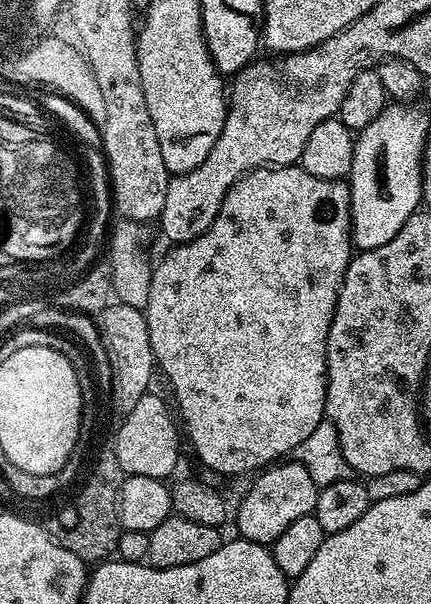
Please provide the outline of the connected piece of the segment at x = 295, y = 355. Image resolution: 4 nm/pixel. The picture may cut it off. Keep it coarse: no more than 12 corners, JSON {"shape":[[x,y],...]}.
{"shape":[[350,185],[229,188],[154,263],[155,364],[222,476],[325,421]]}

